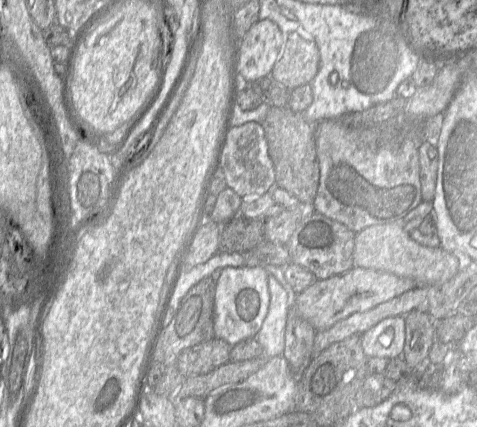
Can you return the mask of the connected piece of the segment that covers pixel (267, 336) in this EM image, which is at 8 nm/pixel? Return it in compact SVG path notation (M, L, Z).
M268 274L268 288L270 293L270 304L268 313L263 321L261 329L254 337L263 347L267 358L283 355L285 327L289 312L289 295L281 283L272 275Z

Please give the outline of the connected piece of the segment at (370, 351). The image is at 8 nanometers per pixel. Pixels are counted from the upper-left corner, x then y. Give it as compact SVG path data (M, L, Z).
M385 318L360 336L367 357L392 359L402 356L405 345L405 318Z

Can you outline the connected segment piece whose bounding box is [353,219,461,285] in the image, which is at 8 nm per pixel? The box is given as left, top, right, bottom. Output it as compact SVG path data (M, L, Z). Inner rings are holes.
M401 219L391 223L372 225L356 233L354 266L411 278L418 285L443 284L458 273L461 268L457 257L442 247L426 247L416 243L404 230L404 225Z

